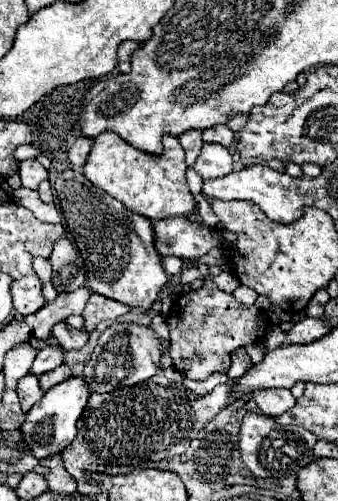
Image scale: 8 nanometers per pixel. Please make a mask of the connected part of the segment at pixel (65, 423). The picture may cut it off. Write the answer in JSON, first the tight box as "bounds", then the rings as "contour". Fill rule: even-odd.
{"bounds":[22,376,90,460],"contour":[[[72,376],[64,384],[58,384],[56,388],[48,390],[44,398],[30,408],[26,422],[22,424],[22,434],[28,448],[34,452],[38,460],[50,454],[60,454],[76,438],[76,422],[86,408],[88,398],[90,398],[88,382],[84,382],[84,378],[80,376]]]}

